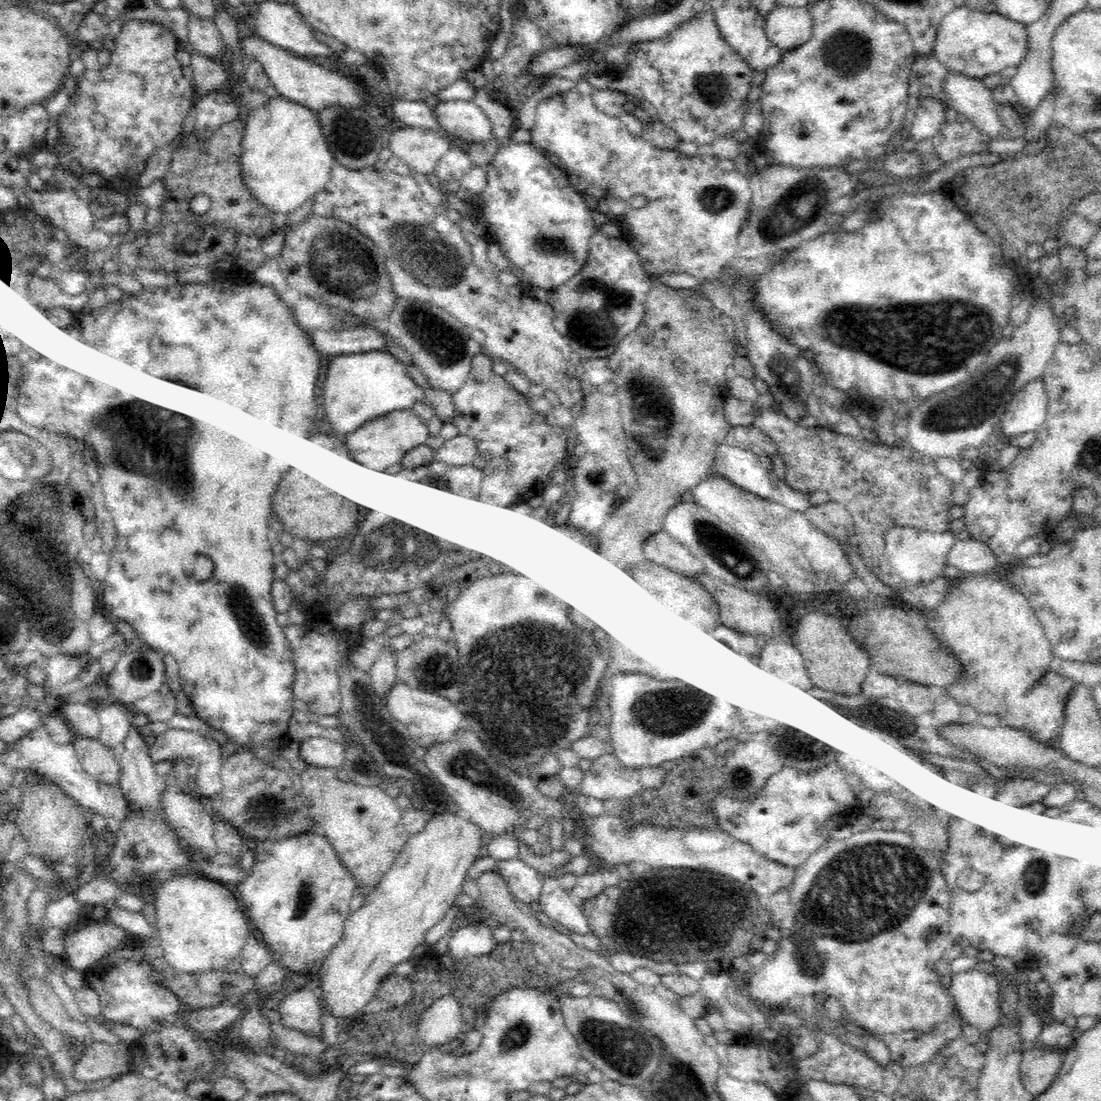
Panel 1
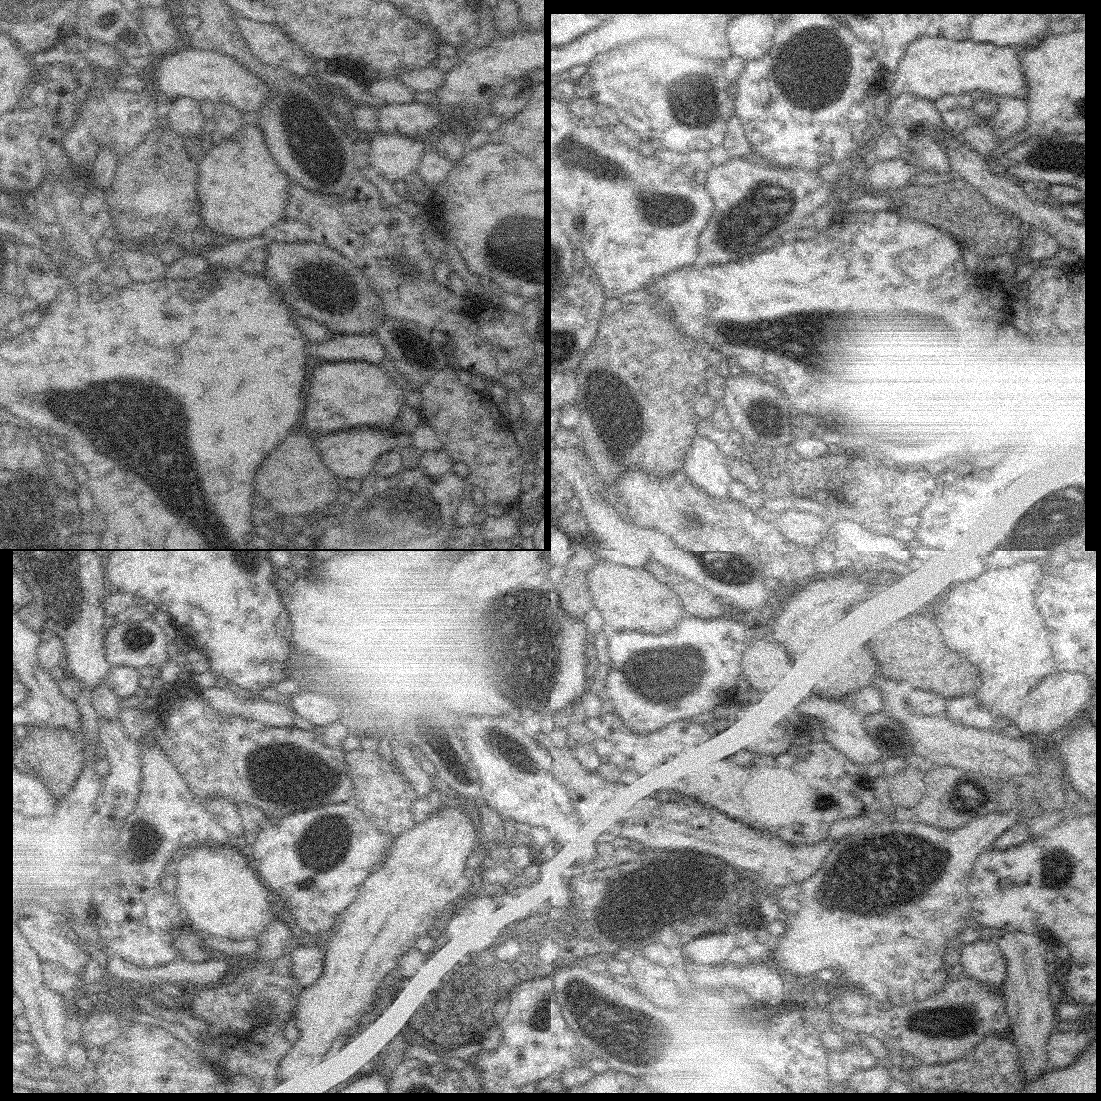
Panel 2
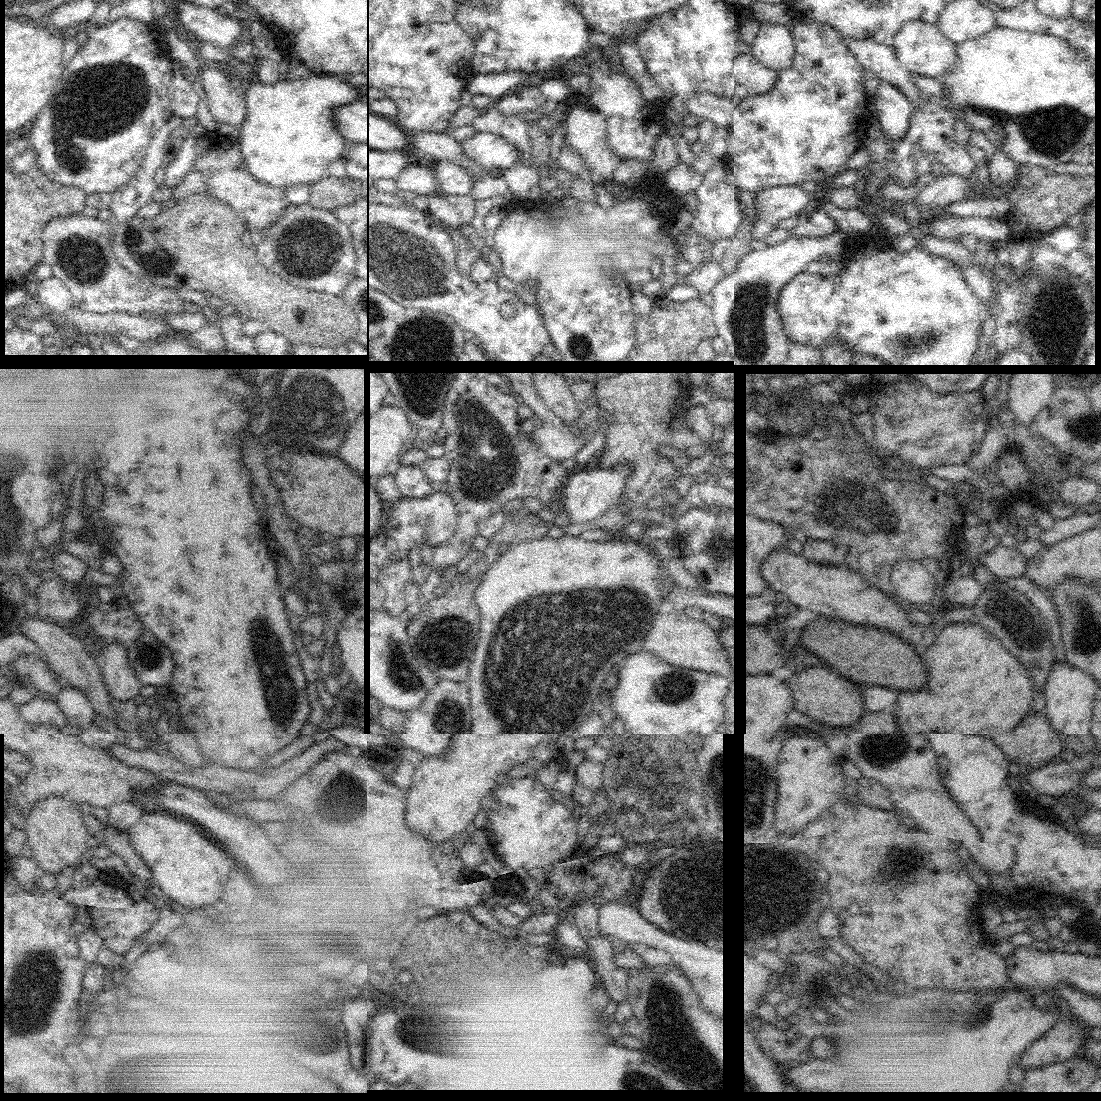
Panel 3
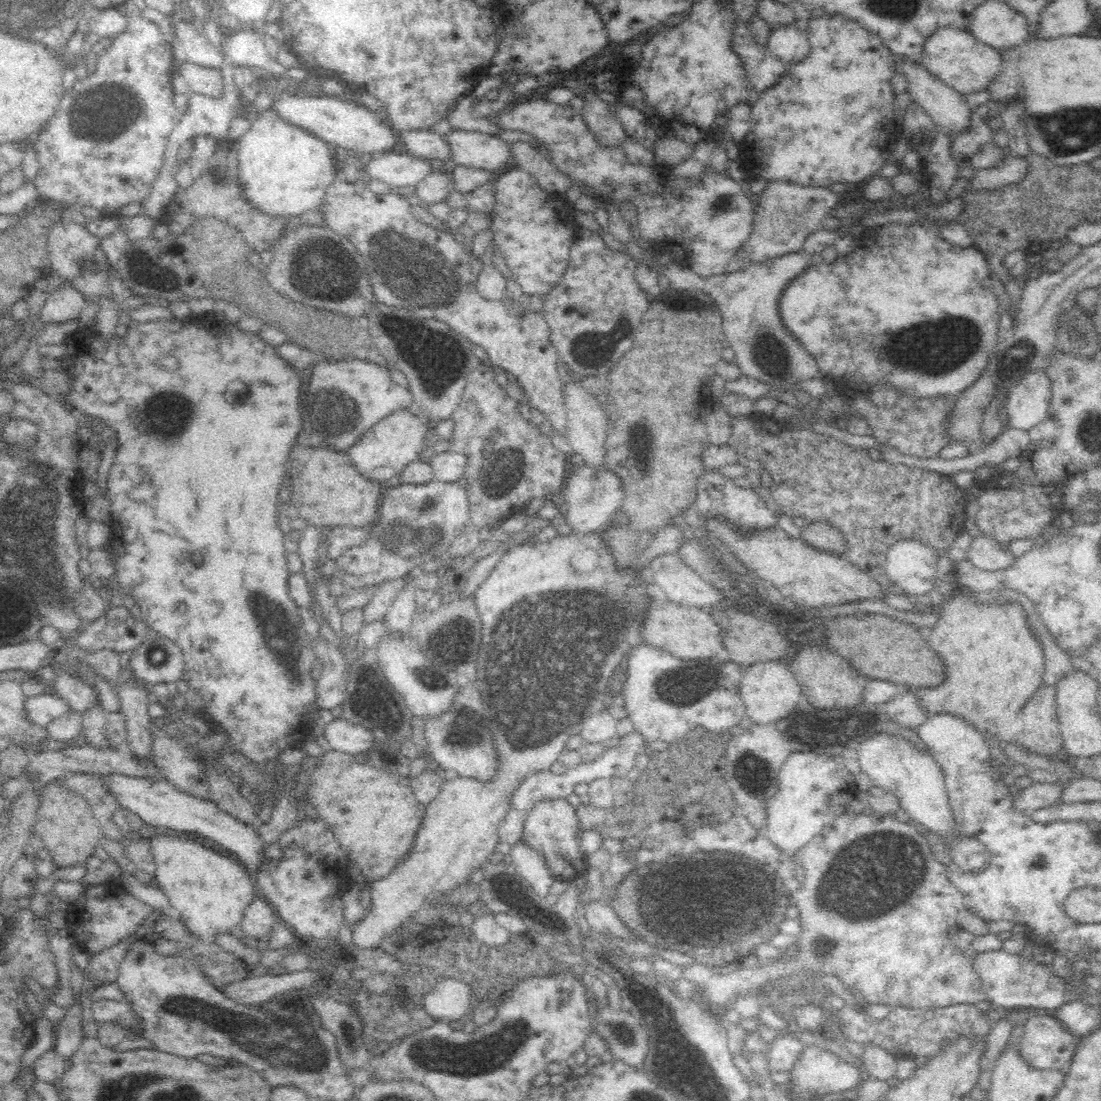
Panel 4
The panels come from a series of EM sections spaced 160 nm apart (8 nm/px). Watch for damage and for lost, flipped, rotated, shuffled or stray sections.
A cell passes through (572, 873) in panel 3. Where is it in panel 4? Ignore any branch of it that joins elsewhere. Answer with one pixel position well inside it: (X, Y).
(551, 828)

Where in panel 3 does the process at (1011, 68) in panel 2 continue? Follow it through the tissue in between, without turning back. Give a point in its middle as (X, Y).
(921, 47)

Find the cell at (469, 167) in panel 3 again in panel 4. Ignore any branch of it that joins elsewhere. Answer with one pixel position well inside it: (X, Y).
(425, 144)

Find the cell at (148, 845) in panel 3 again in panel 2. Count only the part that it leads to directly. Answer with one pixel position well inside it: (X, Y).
(220, 892)

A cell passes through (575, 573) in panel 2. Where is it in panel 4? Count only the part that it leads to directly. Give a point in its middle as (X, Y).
(655, 394)

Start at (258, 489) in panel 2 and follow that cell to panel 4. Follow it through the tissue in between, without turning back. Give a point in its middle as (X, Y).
(328, 491)

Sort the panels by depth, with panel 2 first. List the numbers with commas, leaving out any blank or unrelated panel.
2, 1, 4, 3

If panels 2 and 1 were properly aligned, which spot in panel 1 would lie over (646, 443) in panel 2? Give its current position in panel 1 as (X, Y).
(682, 423)

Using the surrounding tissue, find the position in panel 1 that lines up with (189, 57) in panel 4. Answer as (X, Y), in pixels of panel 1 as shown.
(204, 27)

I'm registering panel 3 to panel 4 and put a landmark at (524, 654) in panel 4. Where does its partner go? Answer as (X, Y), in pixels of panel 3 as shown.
(512, 661)

